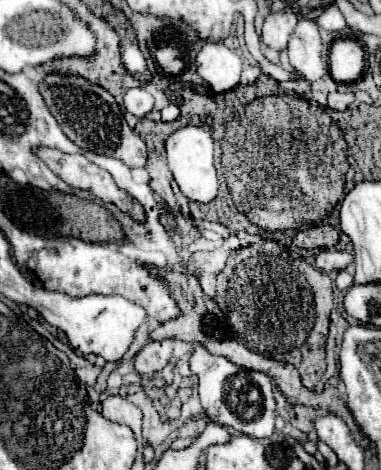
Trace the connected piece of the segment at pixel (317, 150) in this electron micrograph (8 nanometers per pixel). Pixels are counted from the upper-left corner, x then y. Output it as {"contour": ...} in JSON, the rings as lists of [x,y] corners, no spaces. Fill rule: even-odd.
{"contour":[[[262,75],[254,85],[238,85],[228,93],[216,95],[216,119],[210,119],[206,111],[200,111],[198,117],[186,117],[184,121],[202,127],[210,135],[218,133],[220,139],[224,137],[222,173],[236,209],[244,213],[250,223],[278,231],[308,229],[322,223],[344,197],[344,177],[348,171],[346,141],[326,109],[316,101],[280,93],[278,81]],[[238,107],[244,107],[244,111],[236,113]],[[224,109],[230,113],[224,113]],[[224,129],[230,135],[226,135]]]}

